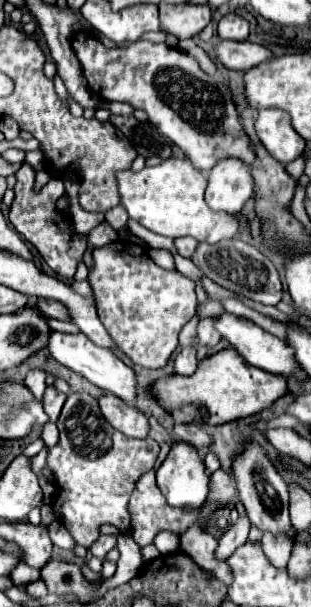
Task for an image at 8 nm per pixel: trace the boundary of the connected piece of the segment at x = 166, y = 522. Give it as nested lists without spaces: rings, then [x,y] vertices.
[[[150,470],[150,472],[146,472],[138,482],[136,482],[136,488],[134,488],[134,492],[132,492],[132,496],[130,496],[130,502],[128,502],[128,512],[130,512],[130,524],[132,524],[132,536],[134,536],[134,540],[136,540],[136,544],[140,546],[140,548],[144,548],[144,546],[148,546],[148,544],[152,544],[152,540],[154,540],[154,536],[158,534],[158,532],[162,532],[162,530],[170,530],[170,532],[174,532],[176,536],[180,536],[180,534],[184,534],[190,526],[194,526],[194,524],[198,524],[200,522],[200,508],[198,508],[198,512],[178,512],[178,508],[170,508],[170,504],[166,504],[166,500],[164,500],[164,496],[162,496],[162,492],[160,492],[160,488],[158,488],[158,484],[156,484],[156,474],[154,474],[154,470]]]

